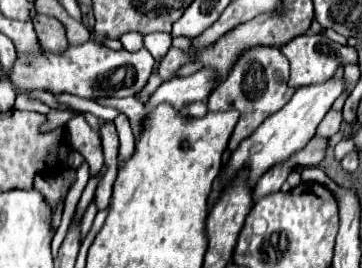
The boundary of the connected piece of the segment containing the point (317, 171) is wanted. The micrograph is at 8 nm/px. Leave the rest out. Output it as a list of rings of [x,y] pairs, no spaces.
[[[309,167],[303,169],[300,173],[302,182],[319,183],[326,186],[332,193],[334,198],[337,198],[336,184],[326,175],[326,173],[319,167]]]

